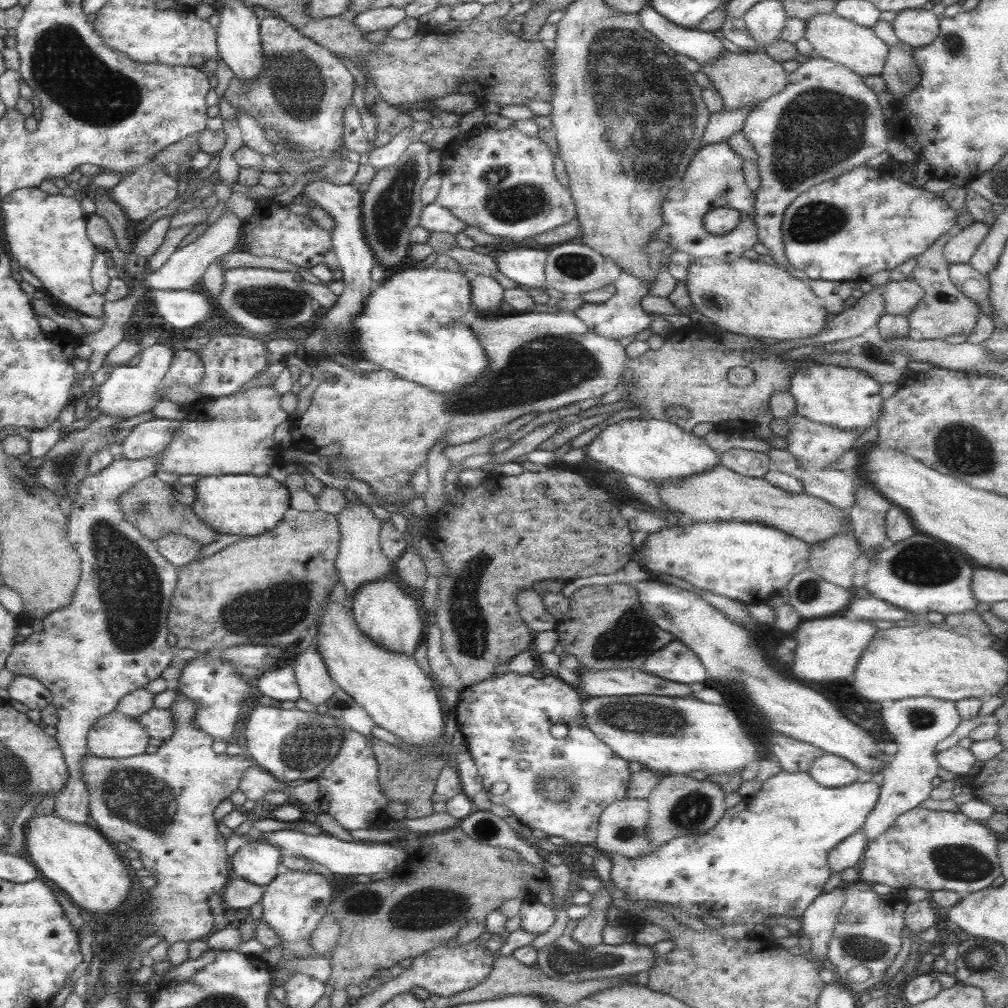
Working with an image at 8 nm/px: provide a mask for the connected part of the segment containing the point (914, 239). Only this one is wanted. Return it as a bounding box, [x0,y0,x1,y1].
[780,165,956,281]

